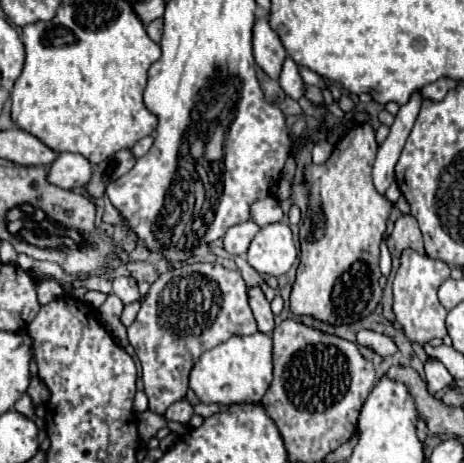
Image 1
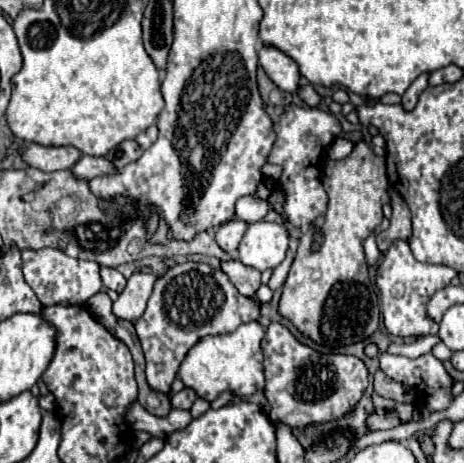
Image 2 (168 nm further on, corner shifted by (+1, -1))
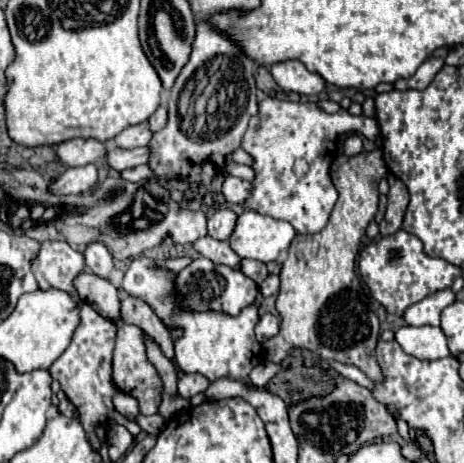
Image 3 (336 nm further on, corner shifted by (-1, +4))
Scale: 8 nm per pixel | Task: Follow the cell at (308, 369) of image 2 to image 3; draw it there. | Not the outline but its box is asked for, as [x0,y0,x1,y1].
[255,313,279,341]

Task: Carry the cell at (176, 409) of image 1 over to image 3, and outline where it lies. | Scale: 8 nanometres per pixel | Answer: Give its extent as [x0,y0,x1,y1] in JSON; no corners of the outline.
[179,373,209,399]

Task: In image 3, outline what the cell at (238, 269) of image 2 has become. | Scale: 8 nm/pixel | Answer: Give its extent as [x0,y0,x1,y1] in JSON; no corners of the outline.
[193,237,241,271]

